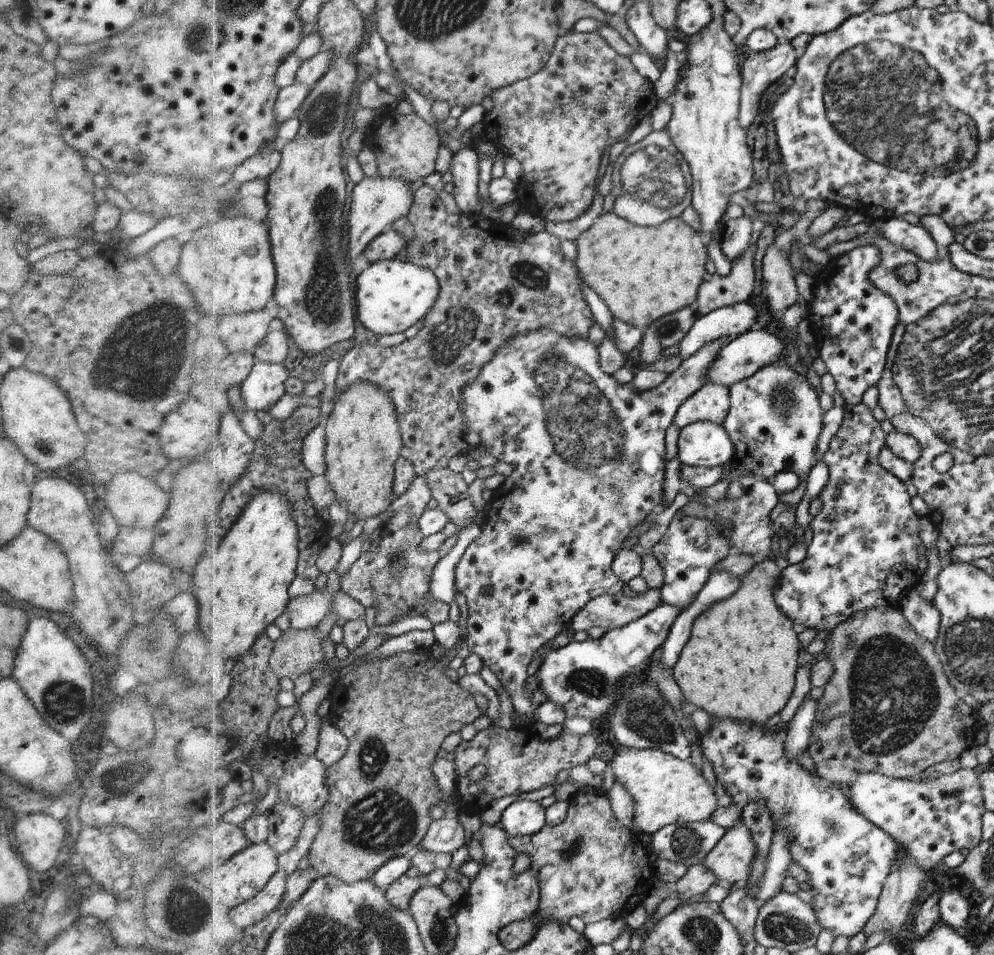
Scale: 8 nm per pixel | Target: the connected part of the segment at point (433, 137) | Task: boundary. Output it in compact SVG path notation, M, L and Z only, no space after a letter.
M397 109L390 110L382 120L376 136L366 138L374 146L380 161L381 174L384 177L398 177L409 183L428 178L436 172L442 139L438 130L428 124L422 116L413 112L411 115L400 114Z

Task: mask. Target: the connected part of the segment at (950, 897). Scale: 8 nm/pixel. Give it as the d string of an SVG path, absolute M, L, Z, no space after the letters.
M948 889L939 898L939 913L942 922L963 931L971 915L970 904L959 889Z

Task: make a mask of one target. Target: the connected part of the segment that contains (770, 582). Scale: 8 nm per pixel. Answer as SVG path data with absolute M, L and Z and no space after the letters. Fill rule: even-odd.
M772 559L756 563L741 577L740 586L732 596L710 605L693 622L690 638L680 653L678 662L672 670L672 676L682 689L685 700L695 704L698 709L705 710L713 718L750 721L764 726L768 719L787 706L786 702L790 702L788 698L791 698L790 694L793 694L792 690L795 690L794 676L797 675L800 644L798 644L798 636L792 628L793 622L790 622L788 616L781 611L774 598L774 582L779 576L778 565L774 564ZM720 618L726 618L724 622L726 622L728 632L718 628ZM698 634L702 640L718 638L718 640L732 640L732 642L698 642Z

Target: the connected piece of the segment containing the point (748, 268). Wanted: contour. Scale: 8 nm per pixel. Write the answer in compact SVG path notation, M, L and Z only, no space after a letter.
M749 244L746 252L731 264L728 275L707 275L699 287L698 298L693 305L698 316L750 300L755 288L754 281L757 279L753 267L755 250L756 245Z

